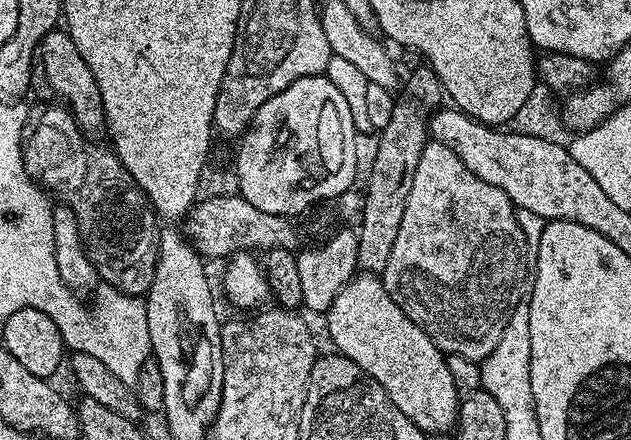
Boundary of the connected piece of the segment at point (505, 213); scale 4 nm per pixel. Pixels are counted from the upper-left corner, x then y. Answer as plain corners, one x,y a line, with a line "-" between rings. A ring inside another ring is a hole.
429,141
424,146
418,161
418,169
414,169
414,185
410,185
410,197
406,201
406,213
402,213
402,225
398,229
398,237
394,240
390,259
387,262
386,269
382,272
382,278
388,296
431,337
441,351
448,355
461,355
467,359
482,361
490,353
494,353
502,341
502,333
514,313
515,302
500,303
500,282
508,278
519,278
518,280
524,281
530,275
530,259
529,256
528,259
524,256
524,249
526,250
524,231
521,222
516,219
516,210
517,208
513,207
510,197
506,197
506,193
502,193
502,189
490,185
482,177
472,173
458,157
458,153
454,153
454,149
435,141

